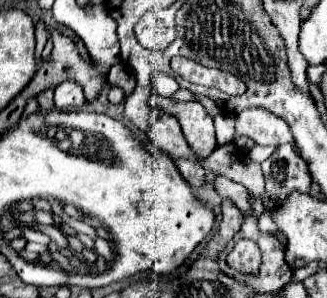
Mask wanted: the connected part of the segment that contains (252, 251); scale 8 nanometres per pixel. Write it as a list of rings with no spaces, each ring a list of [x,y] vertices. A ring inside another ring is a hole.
[[[240,240],[228,254],[230,266],[244,274],[254,274],[260,268],[260,248],[252,240]]]

